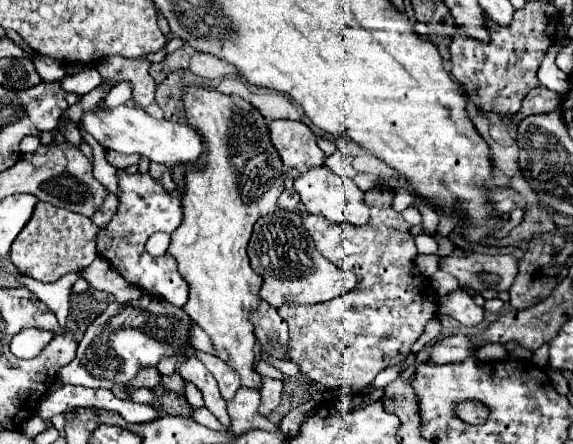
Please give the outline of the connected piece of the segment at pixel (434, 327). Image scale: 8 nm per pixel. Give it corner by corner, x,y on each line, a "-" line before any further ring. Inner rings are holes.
437,316
435,319
432,319
427,323
425,328
425,333
417,340
417,342
413,345
411,352
414,355
418,355
418,353
422,350
424,346
429,344
432,339
437,337
442,329
442,324

